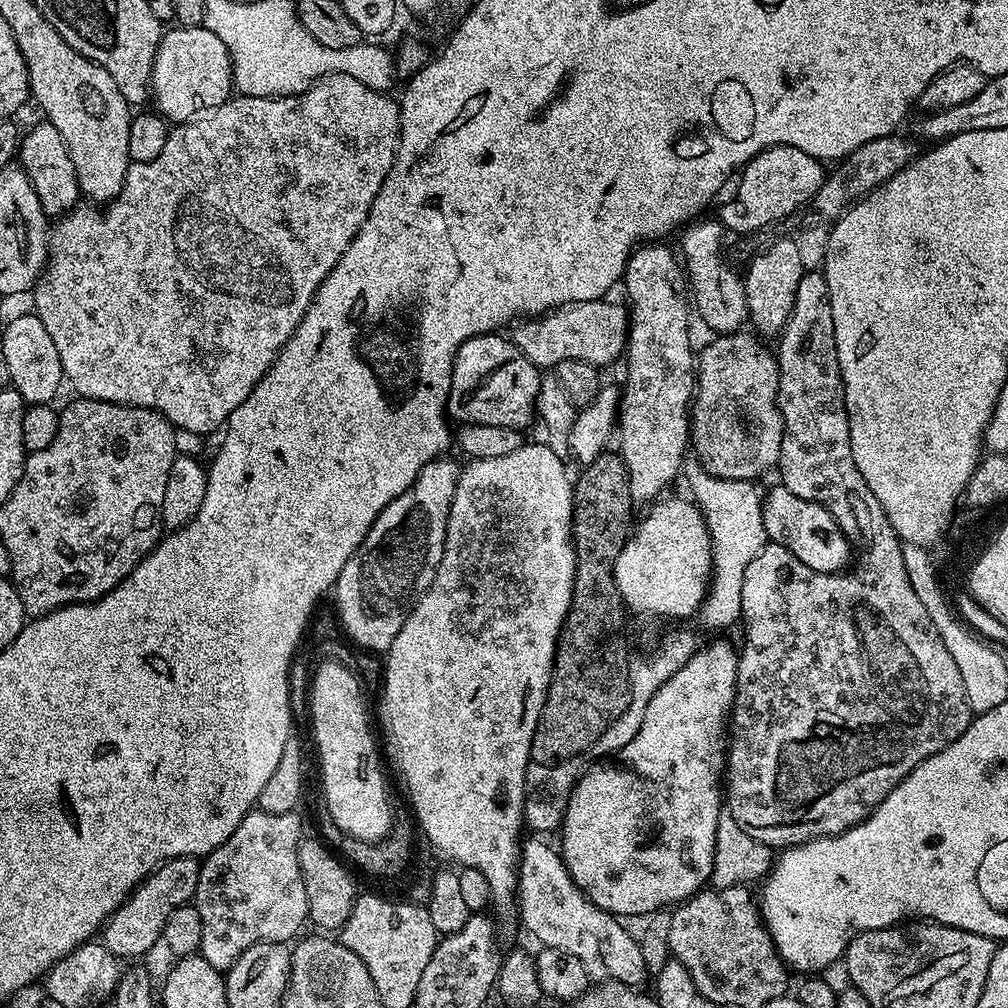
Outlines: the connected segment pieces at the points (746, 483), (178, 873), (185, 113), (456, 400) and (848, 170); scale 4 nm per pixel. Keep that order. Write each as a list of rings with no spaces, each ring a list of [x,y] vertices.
[[[705,475],[702,511],[712,540],[712,579],[708,594],[698,609],[698,621],[708,632],[728,628],[741,619],[742,574],[746,566],[769,543],[766,526],[762,522],[762,492],[751,480],[718,480]]]
[[[176,856],[173,860],[165,860],[164,863],[158,865],[155,870],[148,875],[148,877],[136,887],[133,892],[130,893],[126,897],[126,899],[122,902],[122,906],[118,906],[114,910],[114,914],[109,916],[107,920],[104,922],[104,926],[102,929],[102,942],[106,945],[109,950],[113,952],[115,956],[119,956],[121,958],[127,958],[127,956],[144,956],[148,951],[151,950],[155,944],[159,945],[161,943],[161,936],[163,934],[163,927],[166,925],[166,920],[169,918],[170,914],[174,913],[174,910],[178,910],[179,907],[187,905],[189,901],[195,897],[196,887],[198,886],[198,878],[200,877],[200,866],[201,861],[194,856]]]
[[[172,26],[160,37],[160,45],[154,58],[152,67],[152,82],[150,85],[150,96],[156,105],[155,111],[169,122],[183,122],[193,119],[203,113],[209,112],[211,108],[222,106],[234,92],[234,81],[232,78],[232,59],[226,50],[226,45],[218,34],[210,34],[210,30],[203,26],[199,28],[186,28],[183,26]]]
[[[489,334],[487,336],[475,336],[466,342],[462,342],[462,346],[458,346],[456,357],[452,363],[452,373],[450,374],[450,390],[448,391],[448,403],[446,411],[453,421],[460,424],[481,424],[482,426],[510,426],[521,430],[527,429],[526,426],[537,415],[536,400],[539,398],[540,379],[542,377],[541,369],[536,367],[534,362],[530,362],[530,358],[526,358],[526,354],[522,354],[522,350],[518,350],[511,339],[500,337],[500,334]]]
[[[900,134],[874,138],[874,142],[866,142],[858,146],[847,158],[839,165],[836,173],[829,175],[825,179],[824,185],[818,190],[814,201],[814,207],[824,216],[839,218],[848,211],[850,205],[863,200],[869,192],[873,192],[878,186],[882,186],[898,170],[902,170],[907,164],[912,163],[918,155],[918,144],[915,139],[907,138],[903,140]]]

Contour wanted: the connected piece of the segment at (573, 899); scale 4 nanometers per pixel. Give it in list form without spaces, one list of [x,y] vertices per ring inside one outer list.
[[[536,838],[540,840],[528,840],[523,841],[520,850],[520,859],[518,863],[518,871],[516,874],[516,899],[518,901],[518,920],[528,932],[533,932],[536,935],[537,945],[553,948],[554,950],[566,950],[566,954],[574,954],[574,958],[578,958],[578,962],[582,962],[582,966],[586,966],[586,974],[588,975],[589,981],[592,982],[603,982],[605,980],[616,980],[620,984],[627,984],[629,986],[640,986],[640,983],[644,979],[649,979],[650,973],[646,965],[644,965],[644,960],[642,956],[642,950],[638,948],[638,943],[634,942],[633,938],[630,938],[629,934],[623,929],[623,923],[617,917],[613,916],[612,913],[602,910],[594,902],[590,902],[588,897],[584,895],[584,892],[577,884],[572,880],[572,875],[568,873],[568,867],[564,865],[563,855],[559,851],[556,852],[547,844],[546,839]]]

